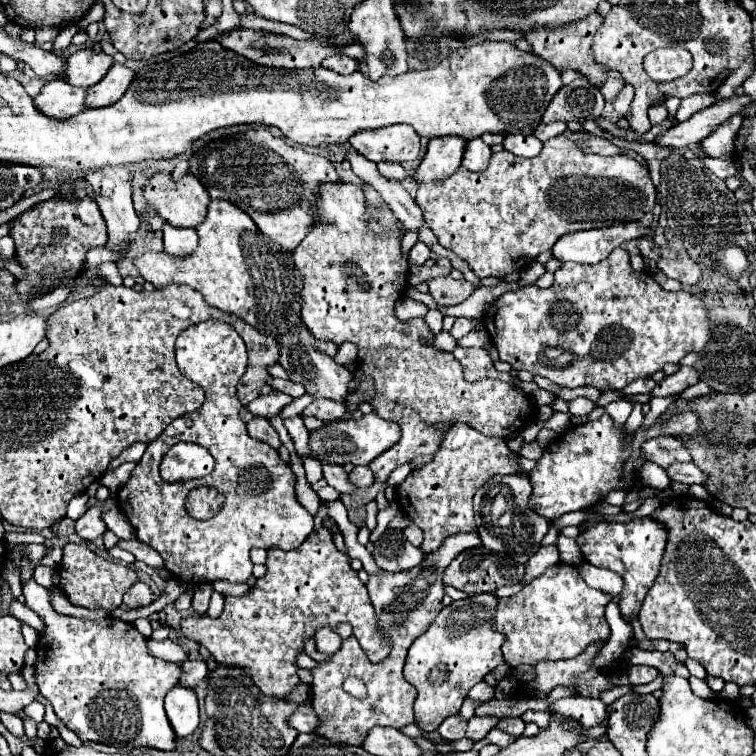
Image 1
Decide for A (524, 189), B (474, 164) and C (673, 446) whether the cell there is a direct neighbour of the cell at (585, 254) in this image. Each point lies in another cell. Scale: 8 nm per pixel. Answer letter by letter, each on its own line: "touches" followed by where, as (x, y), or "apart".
A: touches (590, 229)
B: apart
C: apart

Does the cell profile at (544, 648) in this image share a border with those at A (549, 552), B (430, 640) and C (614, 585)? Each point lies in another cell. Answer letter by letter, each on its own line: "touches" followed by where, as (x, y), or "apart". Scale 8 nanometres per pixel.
A: touches (543, 572)
B: touches (498, 631)
C: touches (590, 585)

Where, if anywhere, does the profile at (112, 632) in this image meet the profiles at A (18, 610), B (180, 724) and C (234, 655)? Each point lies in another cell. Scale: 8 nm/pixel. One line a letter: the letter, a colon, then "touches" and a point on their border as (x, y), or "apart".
A: touches (37, 615)
B: touches (166, 713)
C: apart

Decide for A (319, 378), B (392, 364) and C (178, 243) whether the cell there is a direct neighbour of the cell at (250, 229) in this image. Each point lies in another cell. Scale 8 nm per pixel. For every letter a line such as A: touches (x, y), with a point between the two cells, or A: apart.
A: touches (288, 331)
B: touches (300, 287)
C: touches (195, 248)

